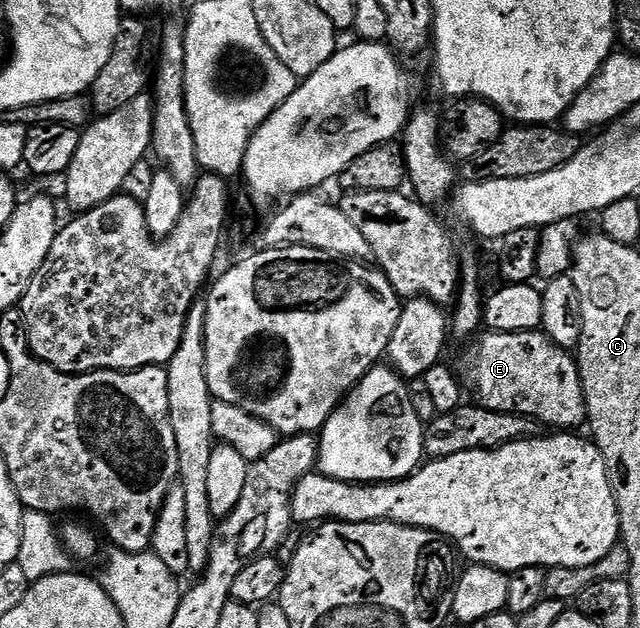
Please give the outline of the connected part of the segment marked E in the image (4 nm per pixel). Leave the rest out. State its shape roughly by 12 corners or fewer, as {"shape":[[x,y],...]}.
{"shape":[[485,332],[463,378],[545,428],[586,421],[577,359],[544,332]]}

